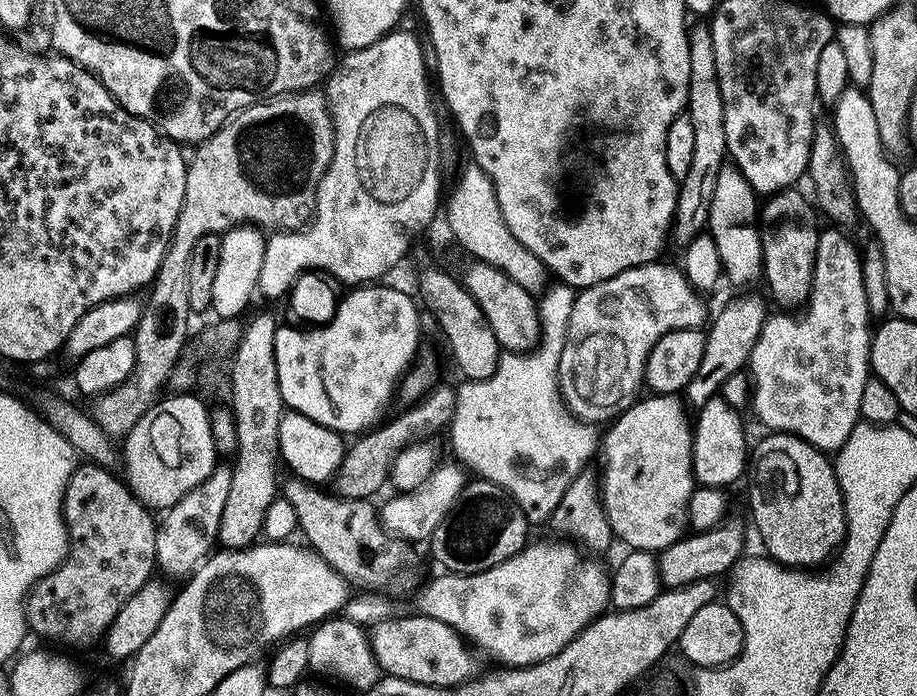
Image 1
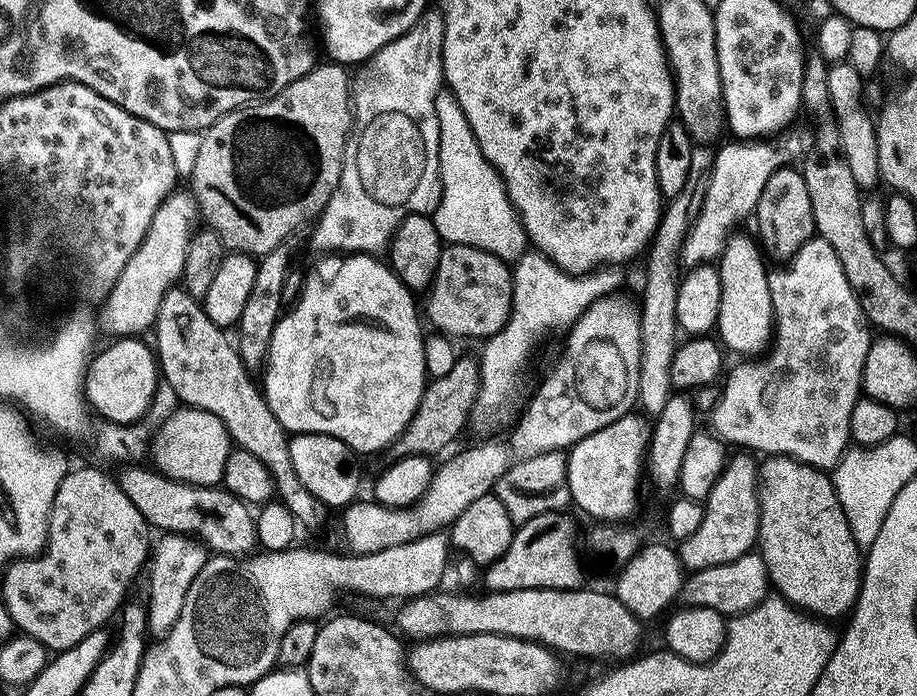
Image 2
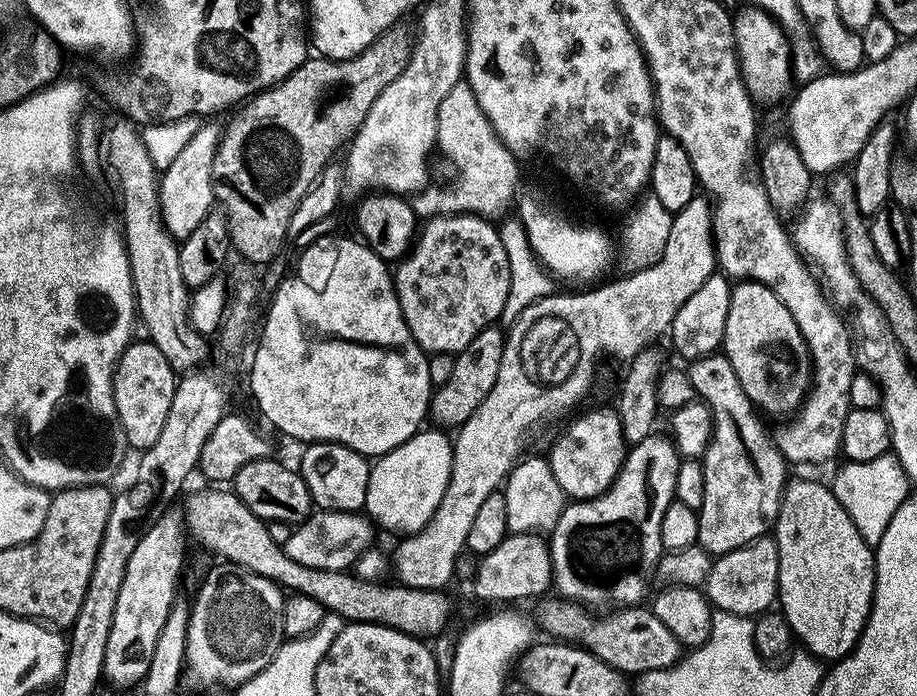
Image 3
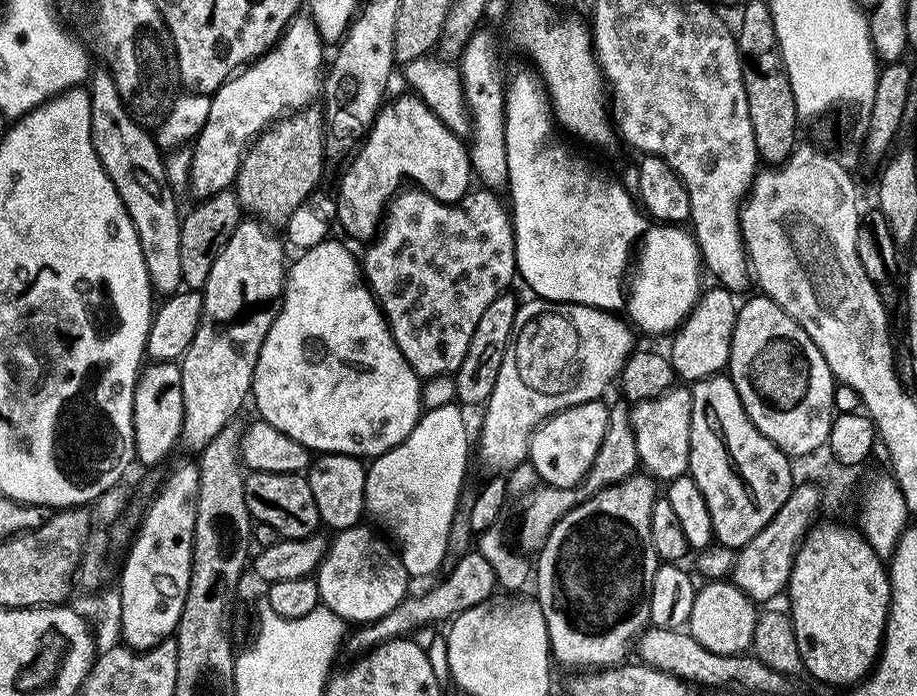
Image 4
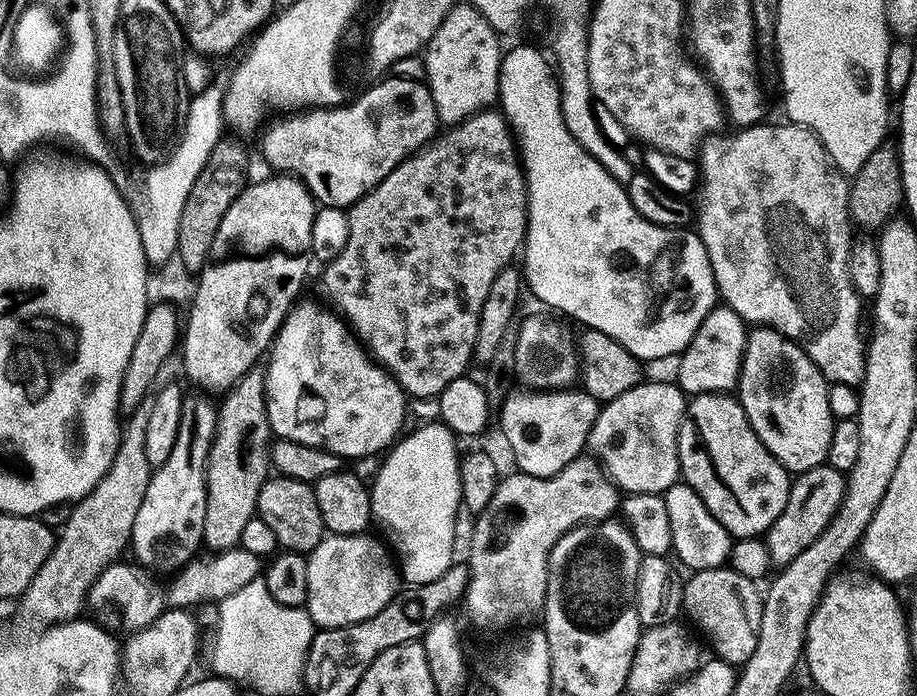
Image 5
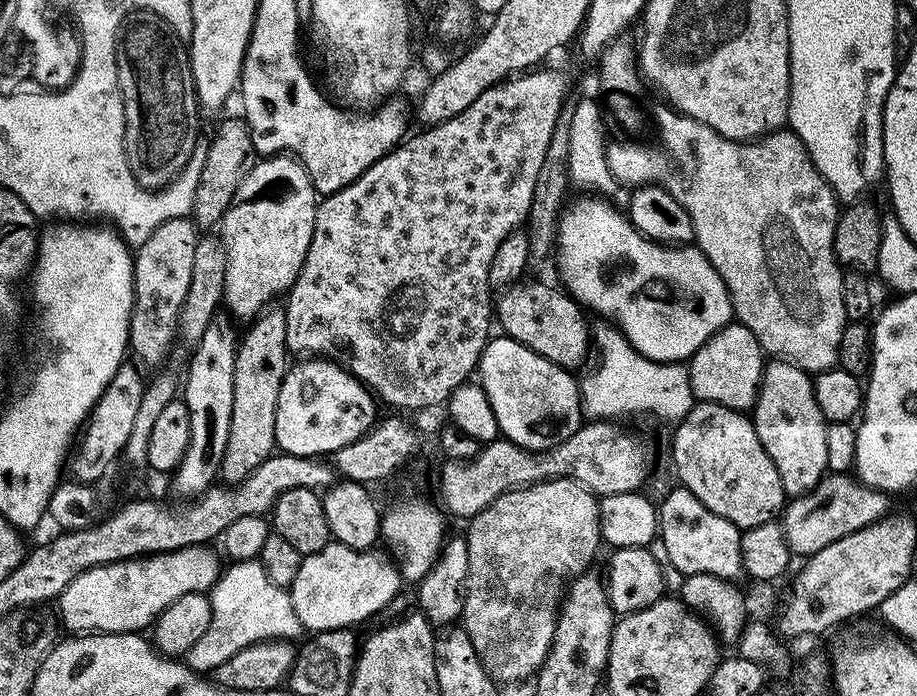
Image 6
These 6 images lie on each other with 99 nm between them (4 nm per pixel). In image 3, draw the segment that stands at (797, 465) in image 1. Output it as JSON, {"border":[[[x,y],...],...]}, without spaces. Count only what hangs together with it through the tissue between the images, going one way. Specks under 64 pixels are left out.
{"border":[[[789,479],[785,483],[784,493],[780,499],[780,509],[774,521],[774,539],[778,550],[778,586],[776,587],[778,608],[789,624],[789,630],[792,632],[793,637],[797,641],[800,639],[804,643],[801,644],[803,651],[811,652],[821,662],[835,662],[841,660],[844,656],[850,655],[866,626],[868,615],[872,609],[874,586],[876,585],[876,557],[873,545],[866,543],[862,538],[862,534],[858,534],[858,526],[854,526],[854,522],[850,522],[850,514],[846,514],[846,510],[842,510],[842,506],[838,502],[836,495],[833,494],[831,487],[827,483],[819,484],[816,480]]]}

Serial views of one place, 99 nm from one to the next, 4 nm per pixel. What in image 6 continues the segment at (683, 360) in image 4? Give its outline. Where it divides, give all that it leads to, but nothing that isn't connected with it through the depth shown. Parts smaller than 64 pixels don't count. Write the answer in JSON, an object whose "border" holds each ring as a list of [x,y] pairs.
{"border":[[[733,322],[711,338],[687,361],[693,397],[706,404],[726,406],[735,412],[747,413],[756,406],[756,395],[764,373],[766,353],[758,338],[742,323]]]}

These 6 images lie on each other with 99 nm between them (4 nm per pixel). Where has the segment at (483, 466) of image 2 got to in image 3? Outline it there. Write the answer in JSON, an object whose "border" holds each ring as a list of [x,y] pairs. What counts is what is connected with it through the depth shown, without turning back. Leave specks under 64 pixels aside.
{"border":[[[313,511],[302,523],[291,529],[282,545],[284,553],[294,562],[314,570],[343,572],[351,569],[357,557],[369,549],[374,524],[367,515],[360,512]]]}

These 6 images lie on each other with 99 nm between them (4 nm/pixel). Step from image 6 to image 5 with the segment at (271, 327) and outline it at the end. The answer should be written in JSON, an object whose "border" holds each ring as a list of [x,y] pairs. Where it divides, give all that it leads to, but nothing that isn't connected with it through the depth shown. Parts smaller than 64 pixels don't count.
{"border":[[[259,367],[251,368],[221,400],[206,468],[204,544],[212,550],[237,547],[246,524],[257,515],[258,490],[270,476],[270,445],[274,440],[266,410],[264,373]]]}

